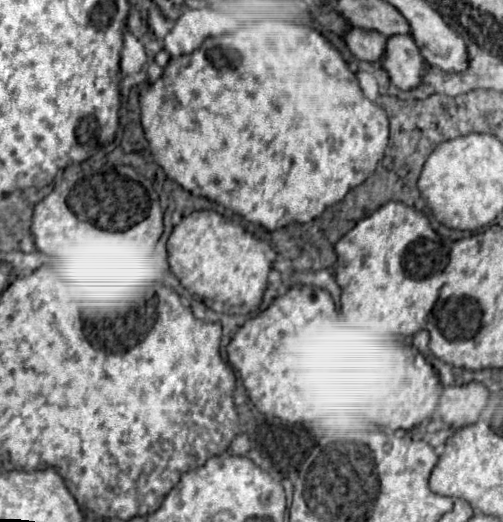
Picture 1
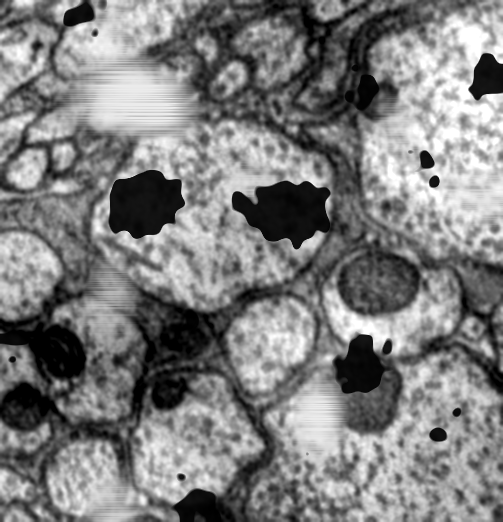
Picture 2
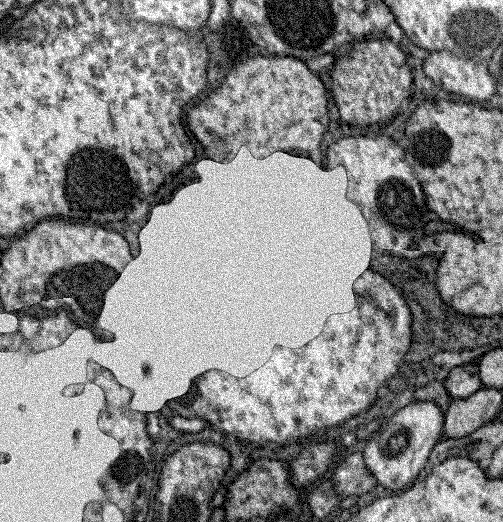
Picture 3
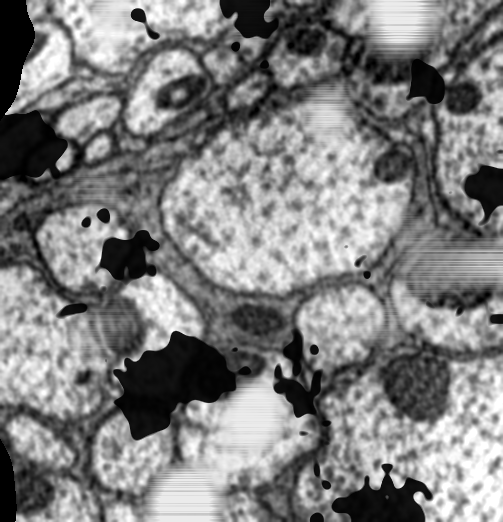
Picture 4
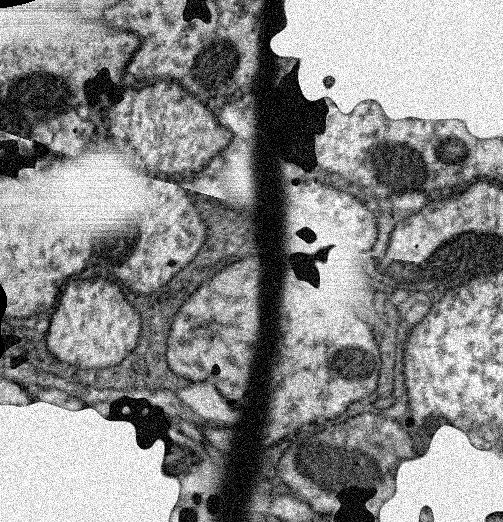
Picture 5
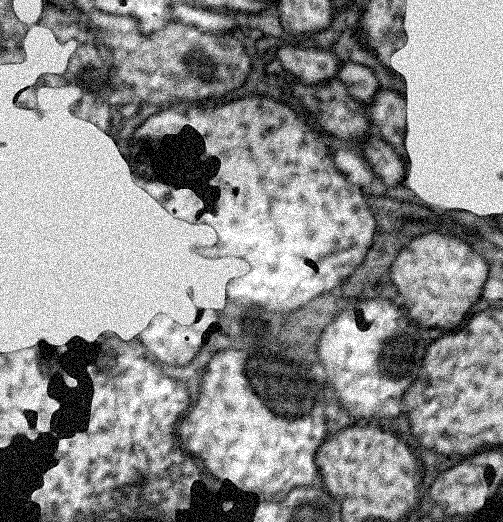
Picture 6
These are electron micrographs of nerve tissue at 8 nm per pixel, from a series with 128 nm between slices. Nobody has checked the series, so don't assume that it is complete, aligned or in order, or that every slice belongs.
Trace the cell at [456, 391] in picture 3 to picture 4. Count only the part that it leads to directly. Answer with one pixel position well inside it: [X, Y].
[100, 147]

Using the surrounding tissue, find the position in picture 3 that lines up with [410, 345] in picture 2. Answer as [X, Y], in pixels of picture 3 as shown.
[53, 233]

